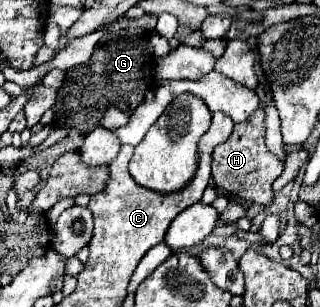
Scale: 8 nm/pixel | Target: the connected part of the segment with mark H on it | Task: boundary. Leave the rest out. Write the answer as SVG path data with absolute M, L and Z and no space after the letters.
M258 109L246 123L234 125L232 135L220 143L212 157L212 177L216 187L234 193L250 203L260 203L260 205L270 205L272 203L272 183L280 177L280 173L284 171L284 165L278 163L278 159L274 159L274 155L270 155L266 143L264 143L264 135L266 135L266 125L264 125L264 109Z

